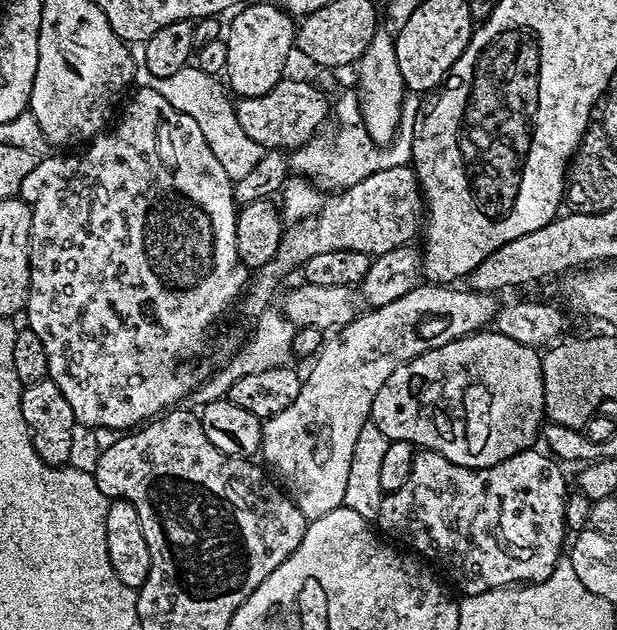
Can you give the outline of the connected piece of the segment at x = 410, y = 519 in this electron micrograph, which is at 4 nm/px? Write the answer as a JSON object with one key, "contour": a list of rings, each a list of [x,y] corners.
{"contour":[[[420,450],[409,481],[401,489],[384,494],[377,518],[378,530],[384,536],[392,535],[387,536],[392,540],[408,543],[416,556],[432,559],[427,561],[440,572],[443,570],[460,587],[460,592],[468,595],[485,593],[494,587],[541,582],[553,573],[561,561],[559,554],[565,551],[567,479],[563,476],[564,468],[550,454],[542,455],[535,450],[516,451],[513,457],[501,459],[492,467],[453,465],[451,459],[441,457],[437,451]]]}

